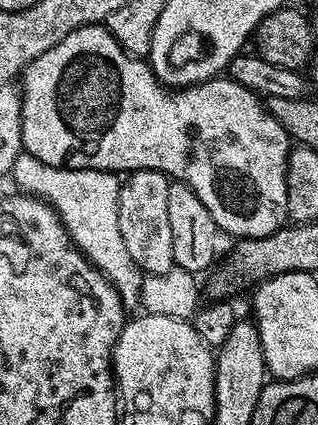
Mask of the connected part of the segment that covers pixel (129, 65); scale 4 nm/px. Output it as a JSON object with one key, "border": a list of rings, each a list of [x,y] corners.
{"border":[[[93,23],[68,33],[68,37],[64,37],[64,41],[48,49],[48,53],[40,53],[40,57],[36,57],[36,61],[32,61],[22,72],[20,90],[22,92],[22,149],[25,154],[36,157],[36,161],[44,161],[44,165],[68,169],[96,169],[115,173],[158,171],[171,180],[189,185],[192,193],[196,193],[196,197],[204,201],[208,213],[212,213],[212,221],[216,221],[219,232],[226,234],[227,231],[238,239],[263,239],[276,233],[287,222],[286,159],[290,155],[292,140],[276,117],[269,112],[267,104],[254,92],[237,83],[235,79],[217,77],[193,87],[171,89],[159,82],[145,58],[126,54],[126,50],[118,44],[116,37],[112,37],[107,27],[101,23]]]}

